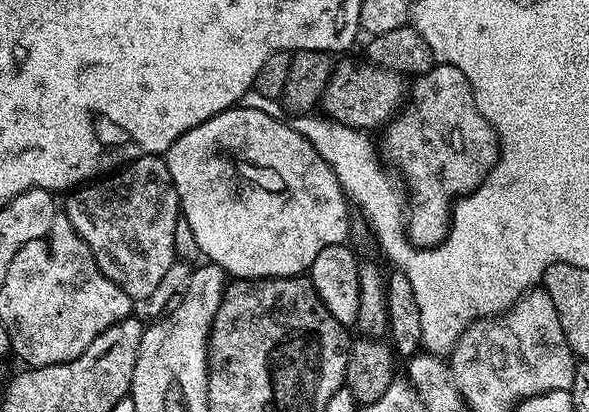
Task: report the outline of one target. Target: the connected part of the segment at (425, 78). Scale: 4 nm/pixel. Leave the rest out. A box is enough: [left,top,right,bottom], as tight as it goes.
[378,64,502,246]

